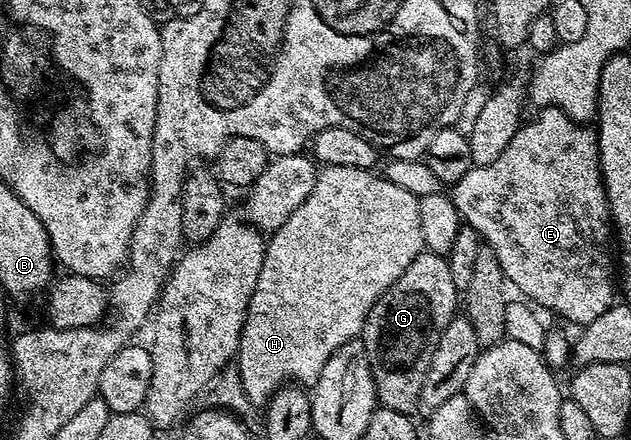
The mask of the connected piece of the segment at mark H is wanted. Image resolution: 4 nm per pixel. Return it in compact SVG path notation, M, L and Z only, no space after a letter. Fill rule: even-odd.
M342 165L324 167L316 176L316 184L314 189L310 189L310 197L306 197L306 201L302 201L302 205L298 205L298 209L294 209L294 213L290 213L290 217L280 228L271 232L264 249L262 273L258 273L258 285L254 285L250 305L244 315L238 366L244 391L253 407L263 408L279 387L291 384L293 381L300 385L315 384L326 361L330 361L330 357L338 348L353 342L363 332L364 322L370 309L374 309L374 305L382 297L382 293L386 293L386 289L390 289L390 285L394 285L394 281L398 281L398 277L402 277L402 273L410 265L410 261L414 261L414 257L418 257L423 250L425 250L425 245L420 228L420 201L415 195L406 193L406 189L398 189L398 185L385 179L383 174L373 173L363 167L343 167Z

